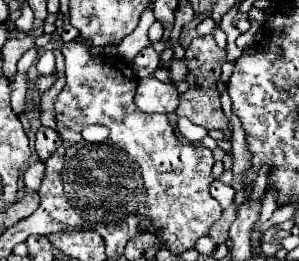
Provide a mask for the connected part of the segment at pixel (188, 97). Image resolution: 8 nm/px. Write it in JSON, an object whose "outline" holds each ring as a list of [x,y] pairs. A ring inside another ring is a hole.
{"outline":[[[211,35],[205,37],[195,37],[191,41],[191,45],[187,47],[185,53],[185,63],[189,67],[189,75],[187,75],[187,85],[189,89],[185,93],[181,93],[179,97],[179,107],[177,107],[177,115],[179,117],[187,117],[191,123],[201,125],[205,129],[219,129],[223,131],[225,139],[231,141],[231,129],[229,129],[229,121],[225,119],[225,113],[221,109],[221,101],[219,101],[219,91],[217,91],[217,81],[221,79],[221,67],[227,61],[225,59],[225,49],[217,47],[215,39]]]}

